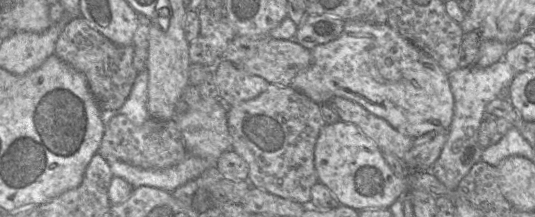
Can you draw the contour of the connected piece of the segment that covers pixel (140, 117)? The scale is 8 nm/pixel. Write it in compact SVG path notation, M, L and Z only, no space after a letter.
M148 71L138 73L131 92L123 106L117 110L101 111L101 119L106 126L117 115L125 115L133 124L140 126L151 117L147 108Z

